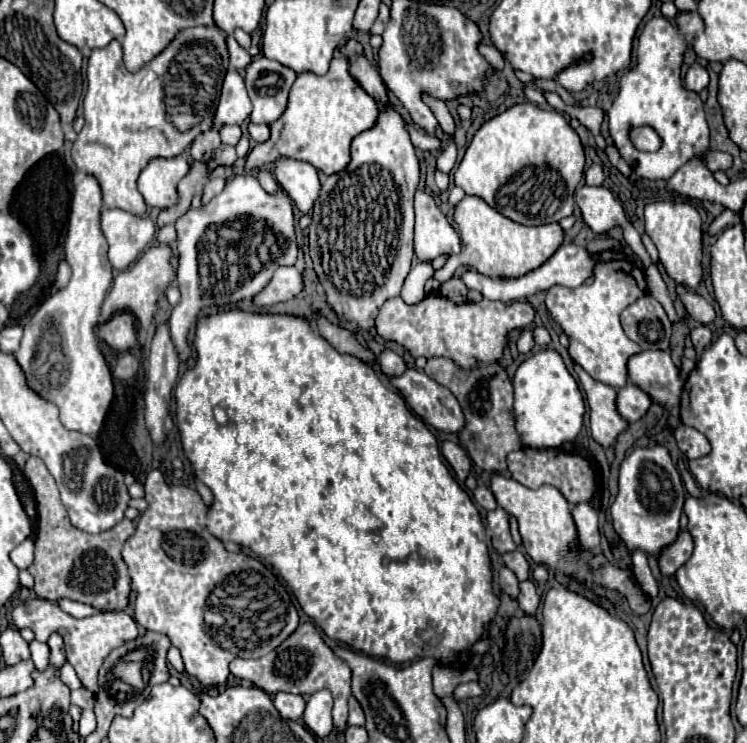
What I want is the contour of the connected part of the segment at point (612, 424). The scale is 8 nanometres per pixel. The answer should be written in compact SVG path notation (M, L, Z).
M574 365L580 385L586 393L586 403L590 407L590 431L592 439L602 447L614 445L616 437L628 427L628 423L616 411L616 389L592 379L580 365Z

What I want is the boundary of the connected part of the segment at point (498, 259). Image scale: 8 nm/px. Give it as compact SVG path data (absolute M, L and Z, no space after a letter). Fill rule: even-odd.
M466 195L454 207L452 217L464 241L464 249L460 255L450 257L442 269L434 272L434 277L441 283L452 279L455 270L461 265L474 267L480 273L488 273L488 277L516 277L516 273L528 273L528 269L536 269L536 265L548 261L548 257L552 257L564 239L564 231L558 223L540 227L520 225L474 195Z

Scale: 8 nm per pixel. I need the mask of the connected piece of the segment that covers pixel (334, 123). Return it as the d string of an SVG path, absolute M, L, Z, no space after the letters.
M336 53L326 75L314 75L310 71L304 71L296 77L284 115L270 125L272 135L268 143L256 147L256 151L268 151L268 159L260 159L258 155L256 159L248 157L246 171L260 167L260 163L276 161L278 157L292 157L314 163L316 167L320 165L320 171L324 175L338 173L350 163L352 139L362 131L372 129L376 125L378 113L380 109L376 99L372 99L350 75L348 57L344 53Z

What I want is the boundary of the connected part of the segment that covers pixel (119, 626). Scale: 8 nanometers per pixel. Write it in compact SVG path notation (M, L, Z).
M36 597L36 599L30 599L28 605L24 601L18 607L14 607L14 611L12 611L14 627L18 627L18 629L26 627L26 611L28 611L30 625L34 629L36 627L42 629L42 633L38 633L38 641L48 641L50 633L54 633L54 631L62 635L62 639L66 643L68 663L76 669L76 675L82 681L82 685L92 693L96 693L96 689L98 689L98 671L102 667L102 661L110 655L110 651L124 645L126 641L132 641L132 639L138 637L136 621L130 615L126 615L124 611L104 611L104 613L98 613L98 615L92 615L92 617L74 619L72 615L64 613L58 603Z

